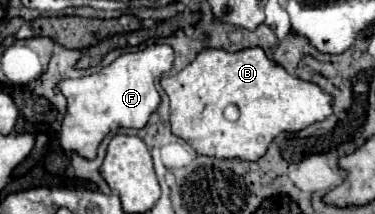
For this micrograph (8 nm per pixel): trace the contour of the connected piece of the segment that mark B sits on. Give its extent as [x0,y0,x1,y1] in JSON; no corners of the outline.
[161,48,333,162]

